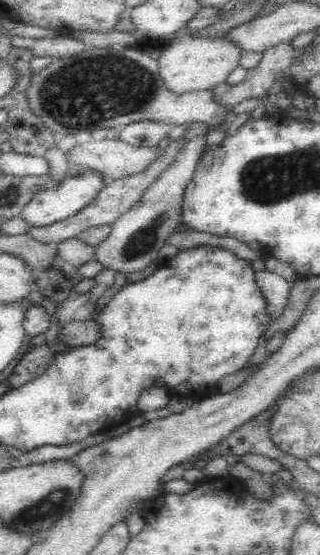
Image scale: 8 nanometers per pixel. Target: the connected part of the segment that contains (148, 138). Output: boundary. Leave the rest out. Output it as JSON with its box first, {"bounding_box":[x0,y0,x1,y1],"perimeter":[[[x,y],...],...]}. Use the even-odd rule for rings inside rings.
{"bounding_box":[118,121,175,146],"perimeter":[[[134,121],[119,131],[118,138],[134,146],[157,146],[171,133],[175,125],[161,121]]]}

